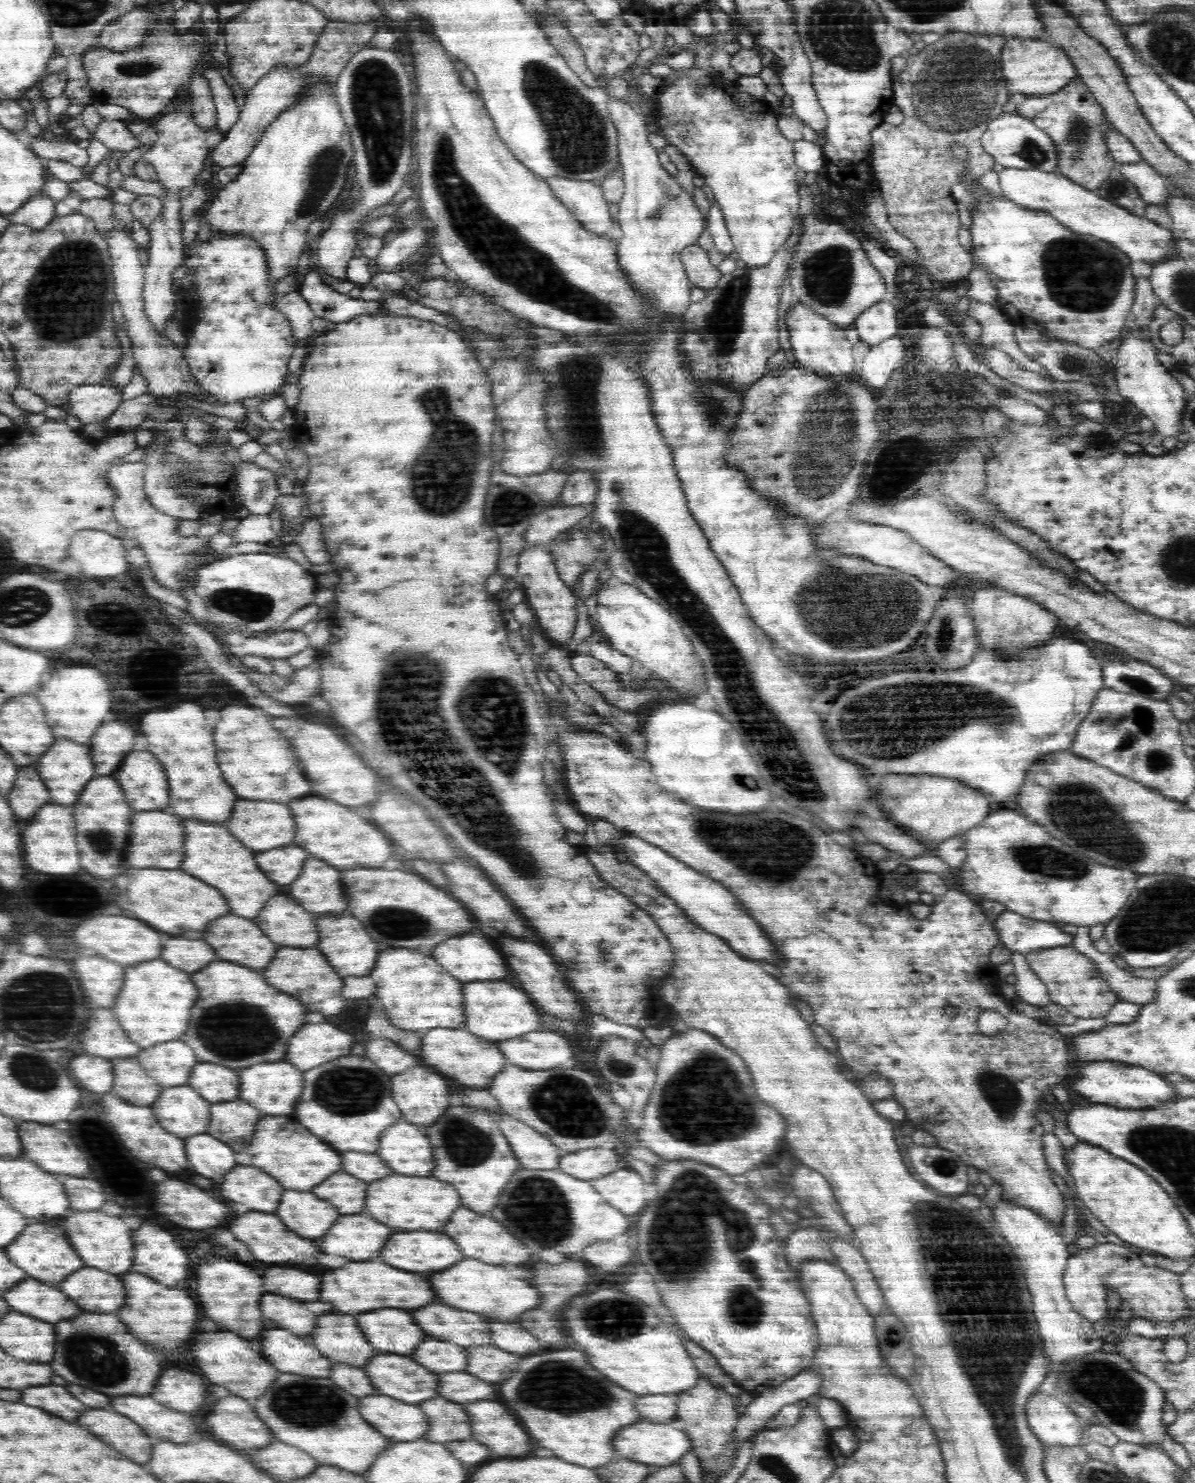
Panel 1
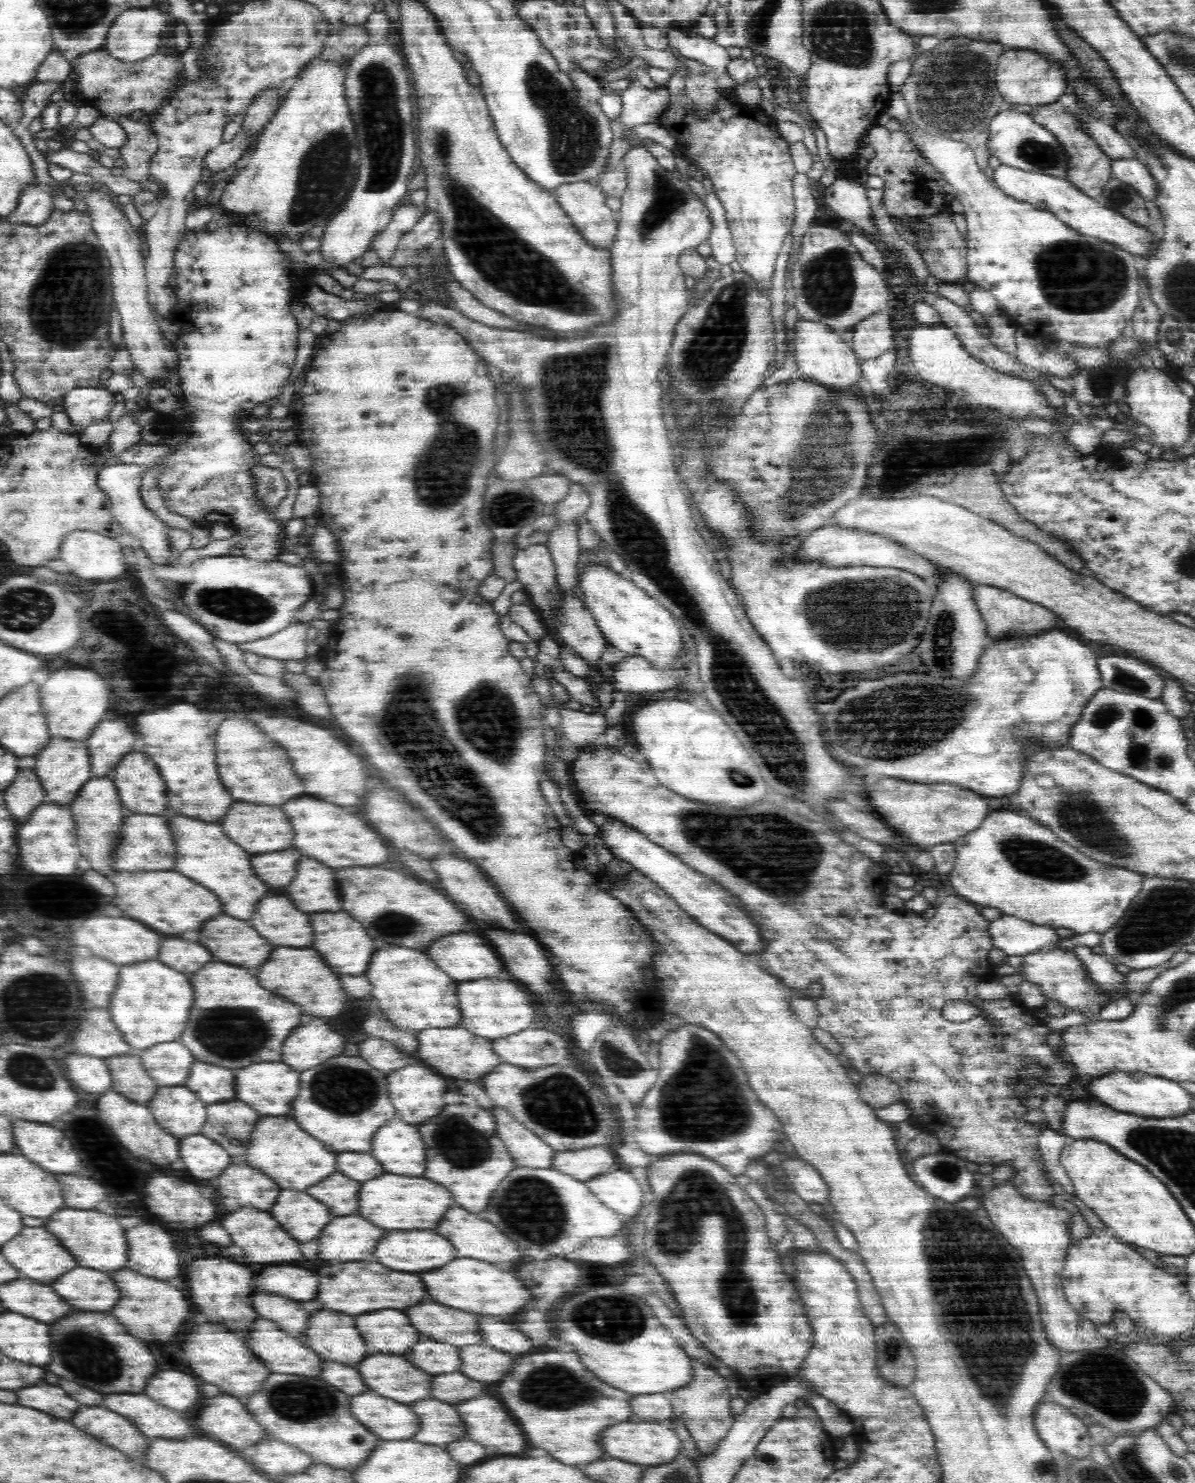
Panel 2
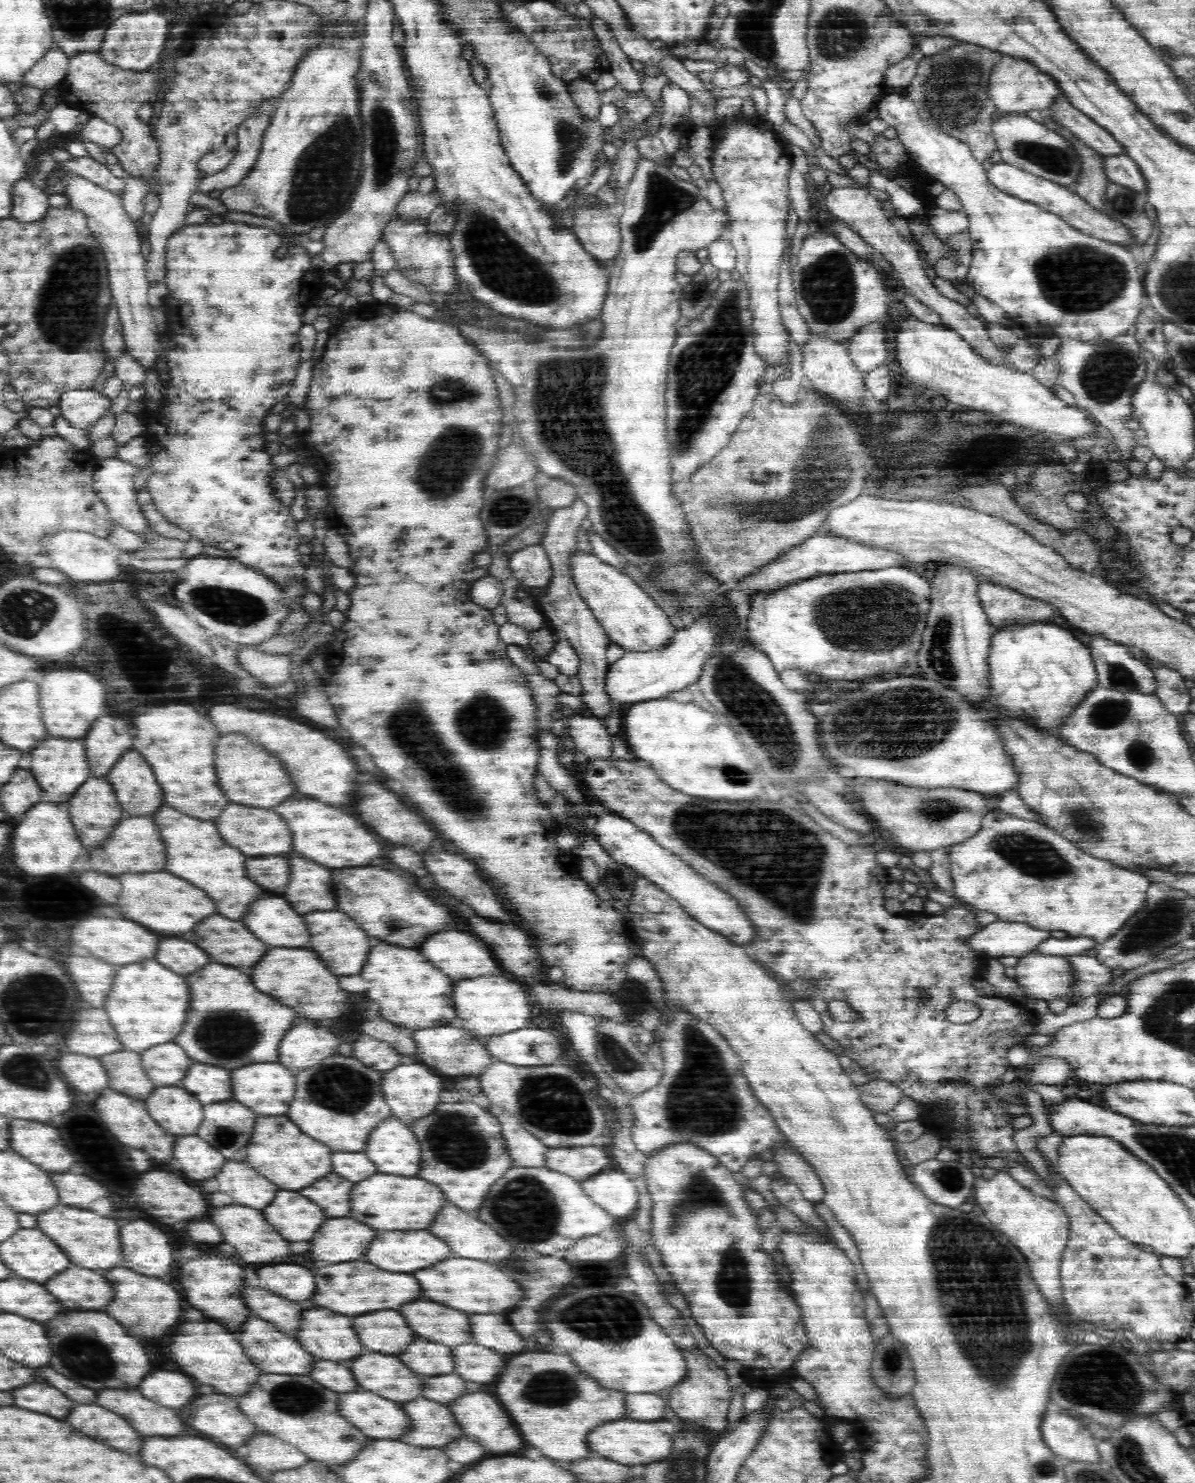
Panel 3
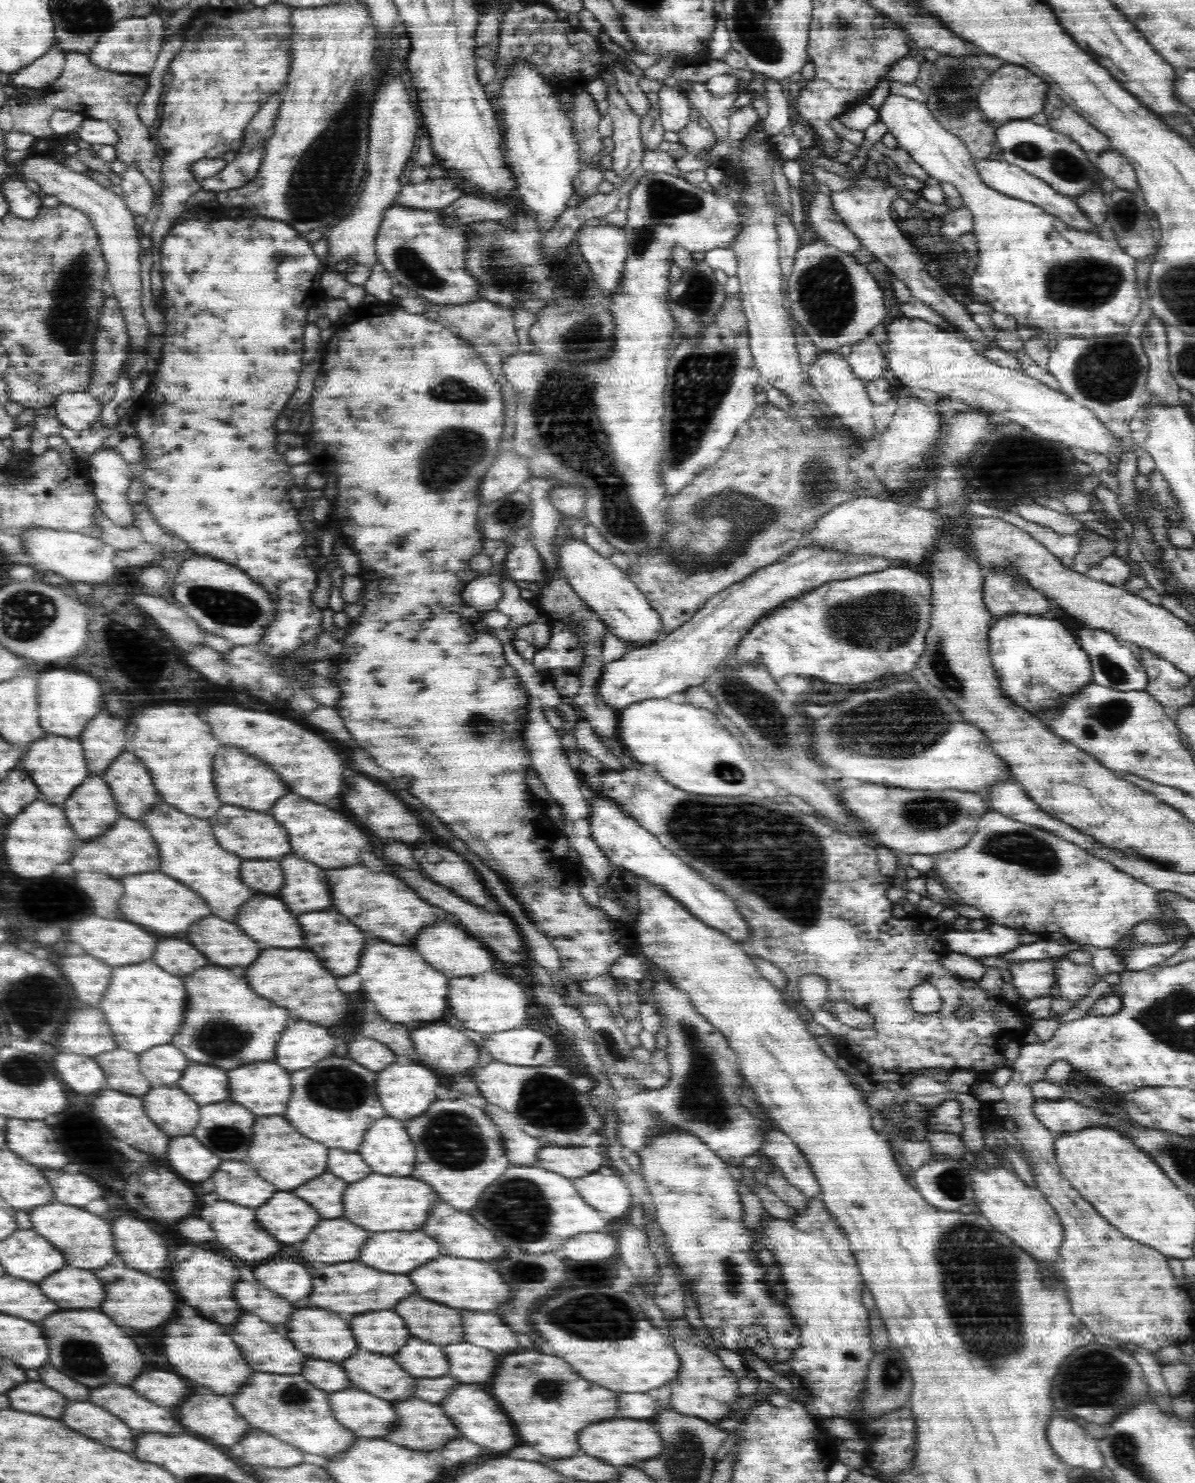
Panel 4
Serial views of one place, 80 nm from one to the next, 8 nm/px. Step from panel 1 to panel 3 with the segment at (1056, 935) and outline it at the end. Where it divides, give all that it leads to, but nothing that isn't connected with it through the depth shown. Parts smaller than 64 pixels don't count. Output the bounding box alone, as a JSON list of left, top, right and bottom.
[969,920,1050,958]

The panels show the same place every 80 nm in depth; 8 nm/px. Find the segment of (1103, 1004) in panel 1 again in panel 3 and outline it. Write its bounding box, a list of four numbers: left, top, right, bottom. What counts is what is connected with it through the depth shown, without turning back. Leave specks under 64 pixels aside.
[1013,952,1078,1004]

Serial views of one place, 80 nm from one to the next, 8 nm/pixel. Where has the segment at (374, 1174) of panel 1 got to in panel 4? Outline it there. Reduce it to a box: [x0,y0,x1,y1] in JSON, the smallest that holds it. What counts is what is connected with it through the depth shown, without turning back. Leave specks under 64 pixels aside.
[328,1150,372,1182]

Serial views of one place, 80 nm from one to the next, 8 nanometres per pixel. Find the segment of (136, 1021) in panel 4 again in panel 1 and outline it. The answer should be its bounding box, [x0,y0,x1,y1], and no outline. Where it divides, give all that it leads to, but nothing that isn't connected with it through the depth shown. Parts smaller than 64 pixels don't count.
[113,960,198,1049]

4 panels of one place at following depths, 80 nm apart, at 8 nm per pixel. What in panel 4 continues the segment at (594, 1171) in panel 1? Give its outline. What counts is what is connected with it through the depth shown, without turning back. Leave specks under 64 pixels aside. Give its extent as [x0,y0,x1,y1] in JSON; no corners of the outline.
[536,1144,610,1178]

